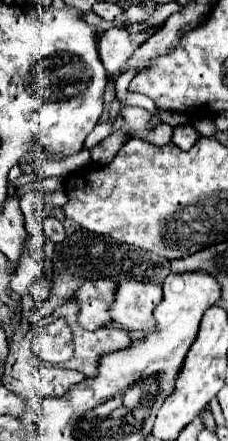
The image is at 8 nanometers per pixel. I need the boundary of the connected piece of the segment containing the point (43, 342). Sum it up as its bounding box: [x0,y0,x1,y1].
[32,319,74,365]

